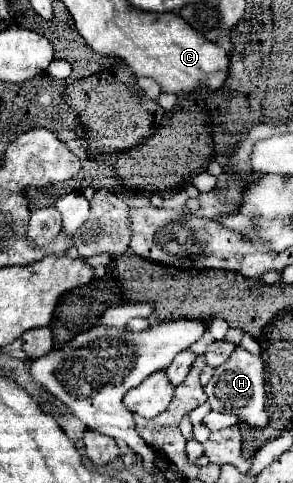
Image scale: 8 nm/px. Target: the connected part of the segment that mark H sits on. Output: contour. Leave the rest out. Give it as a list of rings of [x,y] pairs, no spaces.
[[[237,348],[225,364],[215,368],[209,384],[205,386],[205,394],[213,412],[233,414],[251,428],[263,428],[267,424],[267,414],[265,414],[267,398],[265,398],[265,378],[263,378],[261,356],[255,356],[255,354],[249,354],[247,350]]]

